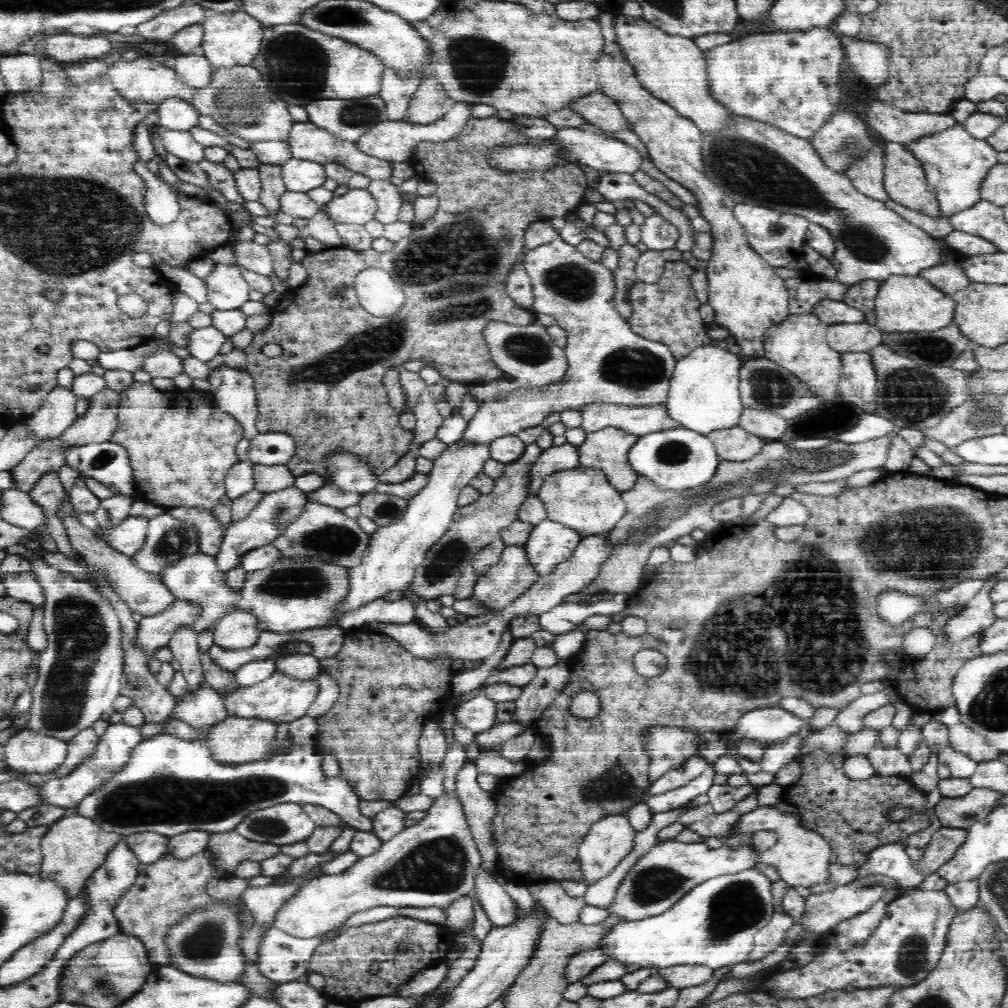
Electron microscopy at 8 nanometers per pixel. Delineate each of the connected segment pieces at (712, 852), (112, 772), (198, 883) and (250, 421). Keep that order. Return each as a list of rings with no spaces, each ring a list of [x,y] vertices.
[[[672,839],[657,843],[627,870],[616,890],[616,898],[606,909],[611,915],[625,918],[626,921],[641,921],[662,914],[689,894],[693,887],[710,878],[753,868],[757,852],[751,844],[734,851],[726,845],[711,849],[704,842],[684,843]]]
[[[124,721],[116,724],[110,723],[100,736],[101,742],[94,747],[94,752],[89,758],[80,762],[77,768],[70,772],[66,777],[50,780],[42,784],[44,804],[52,804],[52,806],[63,807],[68,809],[75,808],[79,802],[86,797],[91,797],[104,785],[110,783],[121,771],[127,768],[131,762],[132,754],[135,753],[135,748],[143,738],[140,736],[140,727],[134,727]]]
[[[207,850],[184,860],[166,853],[150,865],[141,864],[136,882],[118,900],[113,912],[113,916],[119,922],[119,931],[138,935],[142,939],[147,947],[152,968],[166,966],[169,960],[167,960],[167,948],[164,942],[165,931],[194,906],[200,906],[201,903],[210,900],[206,886],[211,880],[226,880],[232,875],[217,876],[215,870],[211,868]]]
[[[221,365],[209,372],[208,380],[210,382],[209,391],[212,397],[217,400],[217,406],[226,412],[231,412],[232,416],[235,416],[236,420],[242,423],[244,438],[254,438],[259,433],[256,426],[259,400],[254,387],[254,378],[250,371]]]

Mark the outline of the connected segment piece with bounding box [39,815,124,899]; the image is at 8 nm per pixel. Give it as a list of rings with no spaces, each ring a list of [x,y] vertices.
[[[70,815],[50,824],[50,829],[42,837],[43,861],[39,875],[57,880],[67,888],[69,898],[74,899],[85,887],[95,870],[106,861],[110,850],[114,850],[124,840],[121,834],[104,831],[95,820],[79,815]]]

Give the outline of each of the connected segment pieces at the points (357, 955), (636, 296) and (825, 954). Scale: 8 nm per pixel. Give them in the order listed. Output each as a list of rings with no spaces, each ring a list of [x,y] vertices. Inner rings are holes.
[[[408,917],[387,918],[344,928],[338,938],[320,944],[310,959],[309,972],[324,976],[325,987],[322,992],[328,998],[355,1006],[362,1002],[362,998],[396,994],[400,985],[406,984],[421,970],[442,964],[453,946],[453,931],[446,925]],[[402,939],[408,941],[408,946],[404,952],[398,952],[397,942]],[[374,962],[378,962],[379,971],[371,975],[369,968]]]
[[[686,261],[665,262],[664,272],[656,284],[636,282],[628,290],[628,304],[632,307],[632,315],[627,319],[631,330],[644,339],[652,339],[668,346],[675,359],[690,354],[697,347],[714,346],[728,348],[730,340],[712,340],[708,335],[708,324],[700,315],[701,303],[692,287],[691,277],[695,268],[688,266]]]
[[[915,891],[905,896],[897,896],[887,903],[885,917],[880,920],[868,940],[862,945],[845,951],[822,947],[813,961],[801,968],[789,969],[770,976],[764,982],[764,988],[774,997],[808,998],[838,989],[876,989],[892,985],[916,985],[922,982],[936,968],[942,952],[945,939],[948,936],[948,926],[958,909],[951,902],[947,892]]]

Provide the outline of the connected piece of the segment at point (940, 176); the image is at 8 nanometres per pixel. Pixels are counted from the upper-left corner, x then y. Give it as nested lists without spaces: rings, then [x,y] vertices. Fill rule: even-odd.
[[[956,123],[942,132],[923,136],[905,146],[922,159],[928,188],[936,195],[942,217],[955,216],[956,213],[978,204],[981,199],[980,185],[988,171],[999,163],[998,151],[986,139],[978,140],[970,136],[963,123]]]

